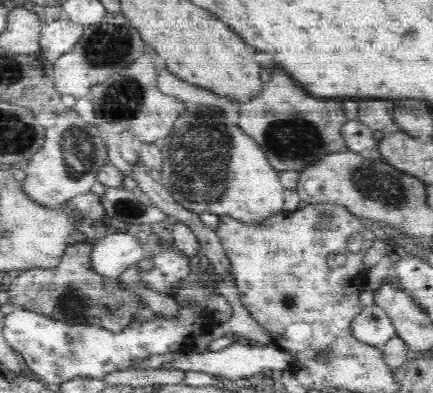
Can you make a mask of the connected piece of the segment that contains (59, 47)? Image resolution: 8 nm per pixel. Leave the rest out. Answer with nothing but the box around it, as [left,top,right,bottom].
[40,17,84,62]

